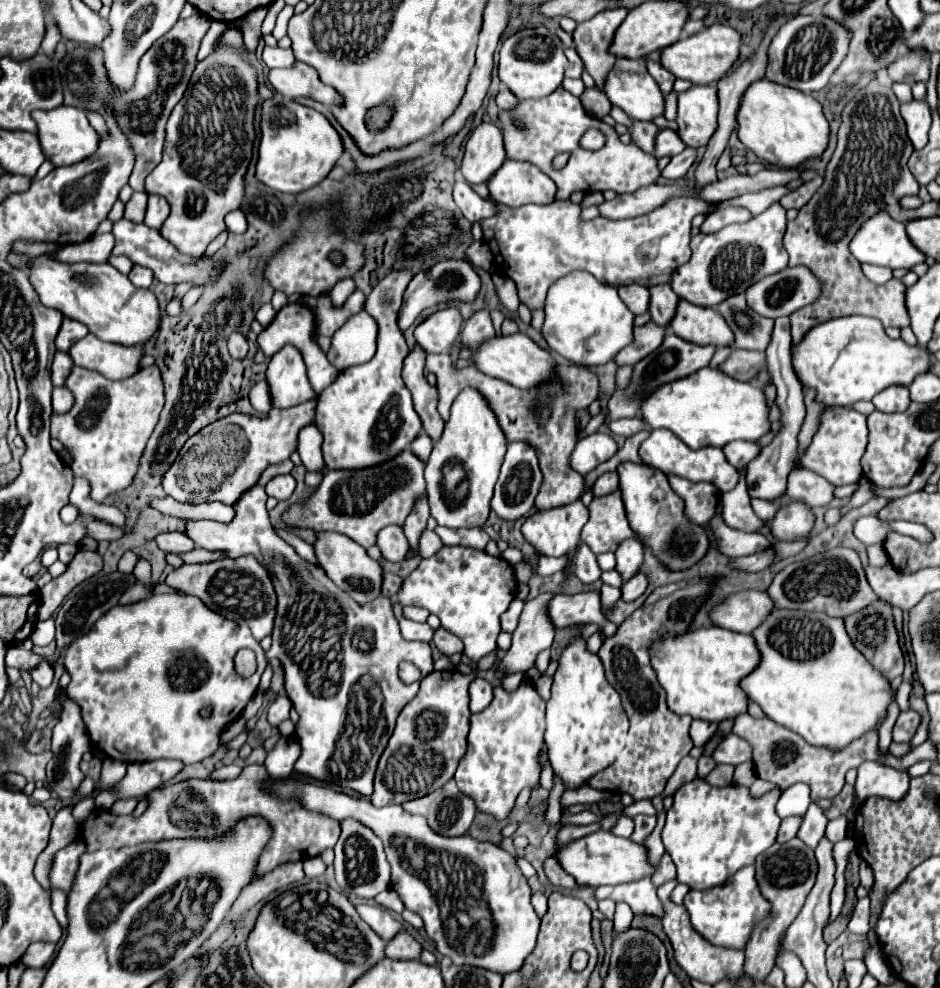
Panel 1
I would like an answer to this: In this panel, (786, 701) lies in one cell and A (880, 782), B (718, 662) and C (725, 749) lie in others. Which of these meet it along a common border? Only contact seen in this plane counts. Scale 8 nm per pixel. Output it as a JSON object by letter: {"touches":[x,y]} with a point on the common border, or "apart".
{"A":"apart","B":{"touches":[752,670]},"C":"apart"}

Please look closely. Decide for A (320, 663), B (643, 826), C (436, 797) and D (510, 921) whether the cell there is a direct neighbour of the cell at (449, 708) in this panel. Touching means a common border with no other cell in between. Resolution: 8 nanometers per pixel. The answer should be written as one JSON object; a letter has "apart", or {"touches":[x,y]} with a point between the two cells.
{"A":{"touches":[402,708]},"B":"apart","C":{"touches":[428,793]},"D":{"touches":[383,805]}}

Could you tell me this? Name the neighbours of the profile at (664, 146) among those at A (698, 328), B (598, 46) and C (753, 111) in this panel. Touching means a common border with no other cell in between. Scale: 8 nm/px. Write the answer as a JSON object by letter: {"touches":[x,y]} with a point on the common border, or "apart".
{"A":"apart","B":"apart","C":"apart"}

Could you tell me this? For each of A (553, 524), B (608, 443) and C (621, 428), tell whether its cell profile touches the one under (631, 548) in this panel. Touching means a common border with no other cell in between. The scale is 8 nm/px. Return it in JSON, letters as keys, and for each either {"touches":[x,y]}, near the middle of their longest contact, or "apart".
{"A":"apart","B":"apart","C":"apart"}

